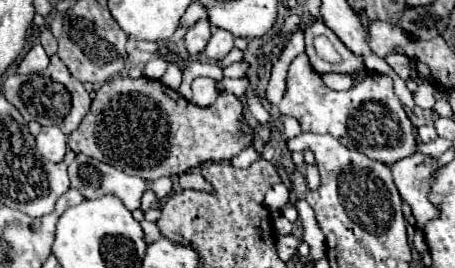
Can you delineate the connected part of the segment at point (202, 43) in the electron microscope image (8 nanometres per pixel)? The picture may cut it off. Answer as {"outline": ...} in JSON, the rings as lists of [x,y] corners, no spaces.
{"outline":[[[199,20],[185,34],[185,48],[187,48],[187,52],[191,56],[199,56],[199,52],[205,50],[209,38],[211,38],[211,26],[209,26],[209,22],[207,20]]]}

